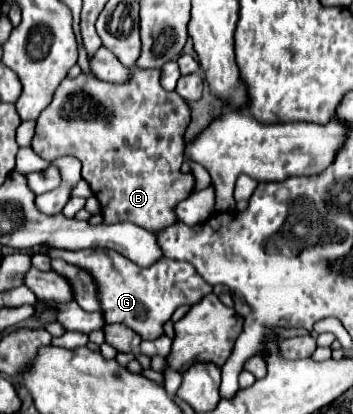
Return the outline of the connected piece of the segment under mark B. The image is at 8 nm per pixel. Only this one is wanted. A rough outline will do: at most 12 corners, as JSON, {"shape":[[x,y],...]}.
{"shape":[[133,67],[65,79],[31,141],[103,223],[177,223],[191,109]]}

